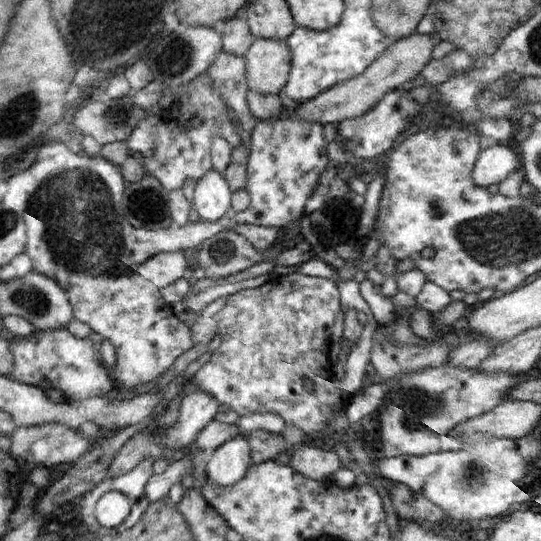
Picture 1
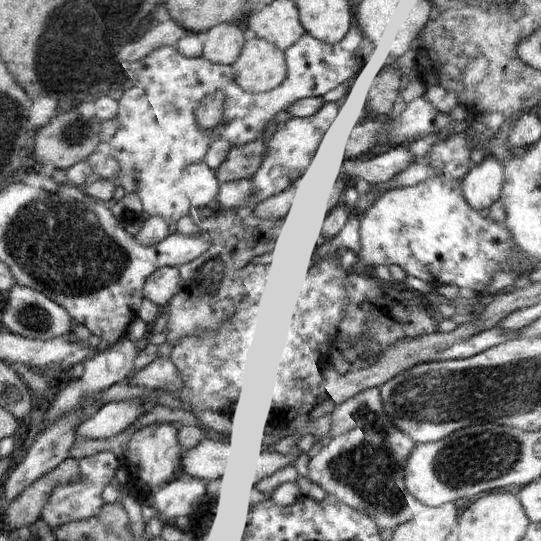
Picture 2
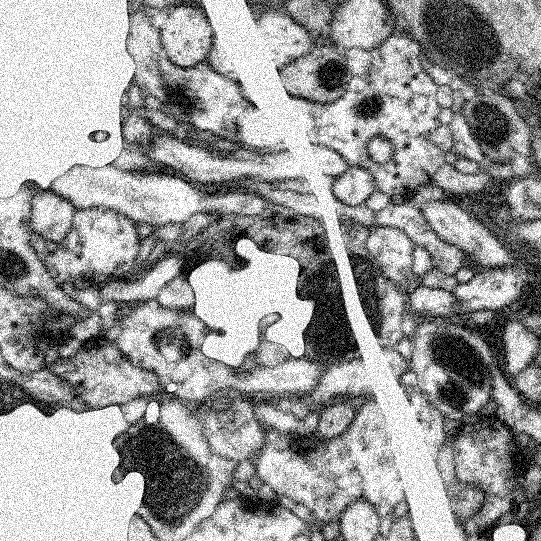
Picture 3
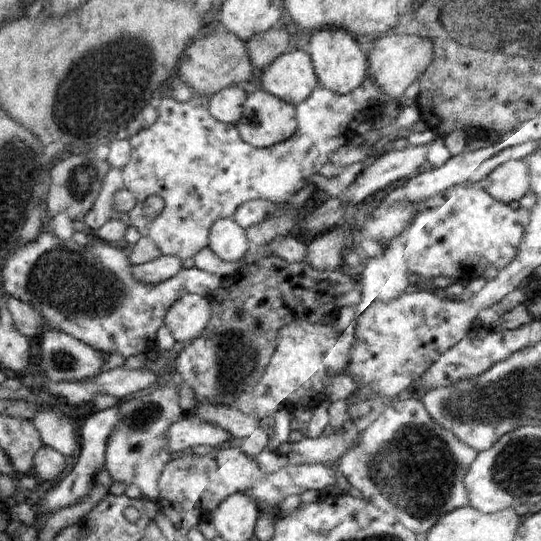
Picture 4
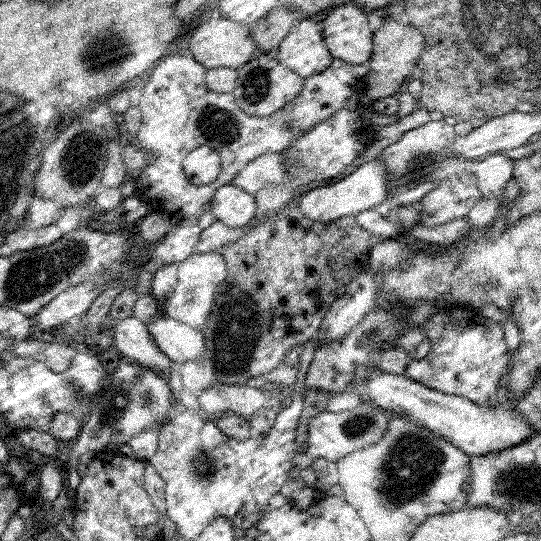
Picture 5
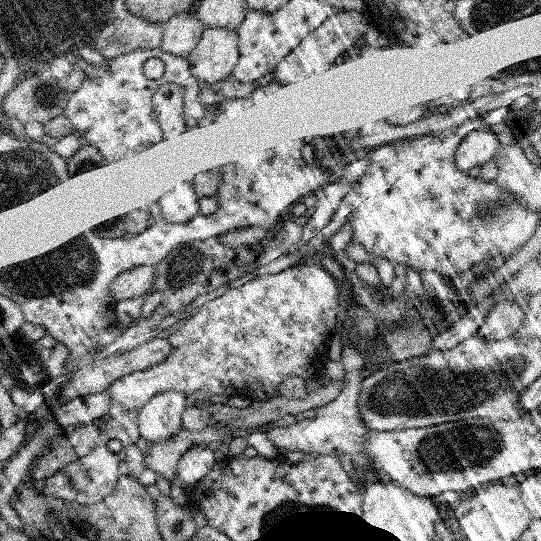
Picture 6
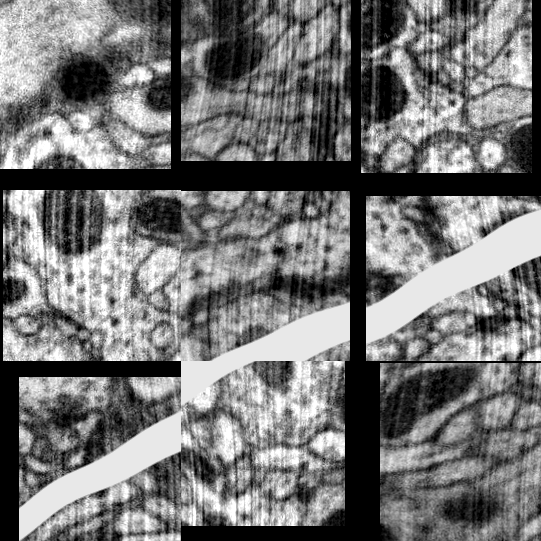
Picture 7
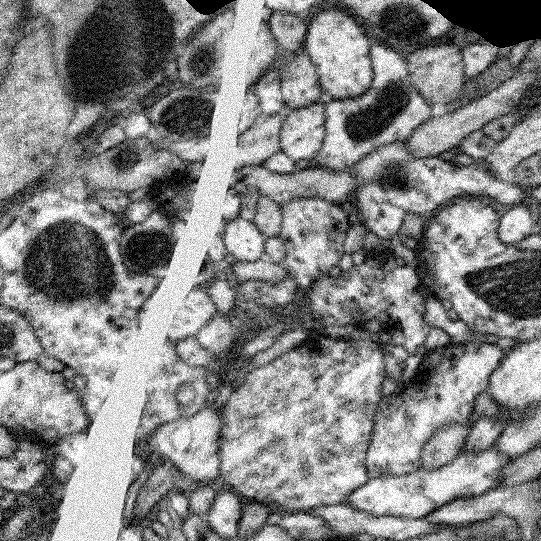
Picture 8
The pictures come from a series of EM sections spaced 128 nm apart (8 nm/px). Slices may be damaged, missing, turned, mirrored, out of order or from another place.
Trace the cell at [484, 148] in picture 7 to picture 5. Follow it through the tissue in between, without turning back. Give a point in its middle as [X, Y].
[491, 172]

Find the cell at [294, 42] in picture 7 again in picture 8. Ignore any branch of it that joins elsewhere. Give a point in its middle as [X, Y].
[262, 138]

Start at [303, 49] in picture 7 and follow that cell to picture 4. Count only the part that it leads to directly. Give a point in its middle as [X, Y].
[266, 121]

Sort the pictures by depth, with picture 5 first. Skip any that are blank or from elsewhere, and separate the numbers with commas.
5, 3, 4, 2, 6, 1, 8, 7

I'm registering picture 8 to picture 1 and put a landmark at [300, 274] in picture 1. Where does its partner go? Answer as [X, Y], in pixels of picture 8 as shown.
[338, 337]

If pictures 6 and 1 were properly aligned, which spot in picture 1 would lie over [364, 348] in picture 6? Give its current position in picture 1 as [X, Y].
[359, 347]

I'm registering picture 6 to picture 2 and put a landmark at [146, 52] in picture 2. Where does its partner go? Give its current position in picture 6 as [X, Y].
[103, 47]

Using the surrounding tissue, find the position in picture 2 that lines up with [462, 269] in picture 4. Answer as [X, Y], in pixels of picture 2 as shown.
[429, 268]

